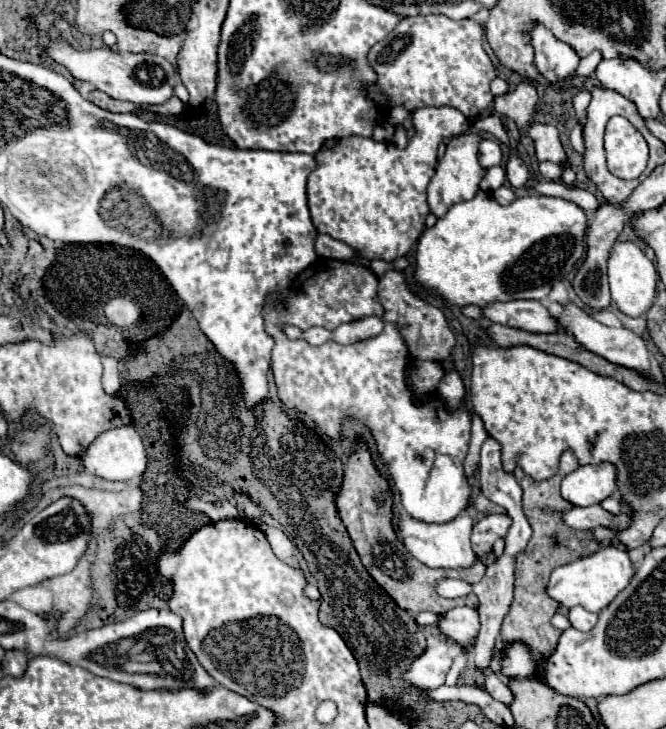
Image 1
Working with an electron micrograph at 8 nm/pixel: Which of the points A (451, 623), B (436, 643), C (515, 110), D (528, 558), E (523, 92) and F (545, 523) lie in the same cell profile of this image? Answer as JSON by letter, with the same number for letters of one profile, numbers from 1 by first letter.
{"A":1,"B":2,"C":3,"D":4,"E":3,"F":4}

